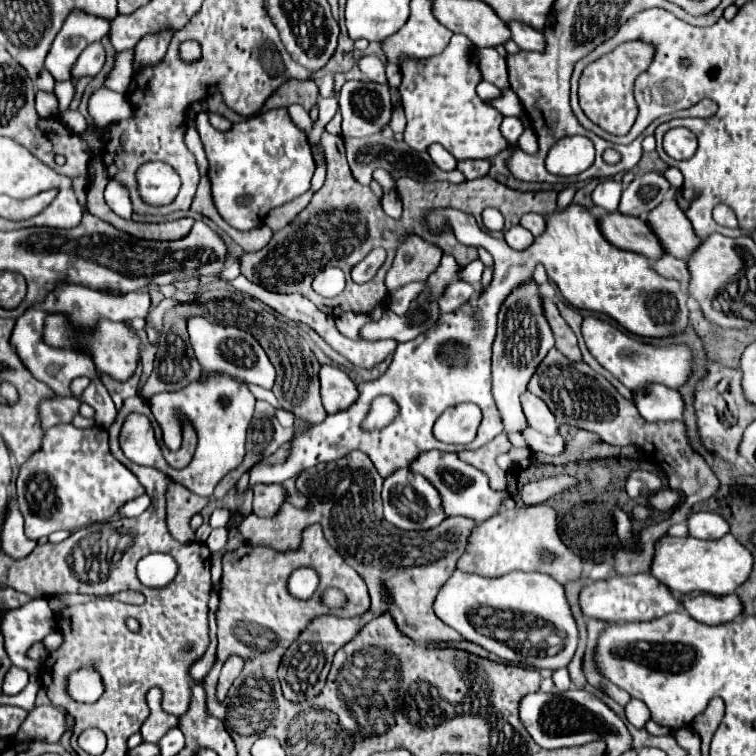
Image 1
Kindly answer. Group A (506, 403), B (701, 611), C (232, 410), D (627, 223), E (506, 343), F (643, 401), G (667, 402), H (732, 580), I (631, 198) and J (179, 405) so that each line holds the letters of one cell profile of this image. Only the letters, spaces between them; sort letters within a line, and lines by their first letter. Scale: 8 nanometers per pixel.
A E
B
C J
D
F G
H
I

